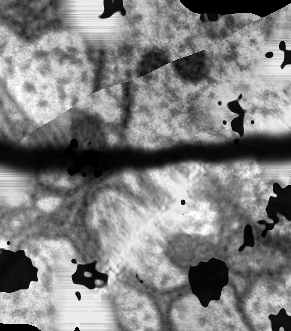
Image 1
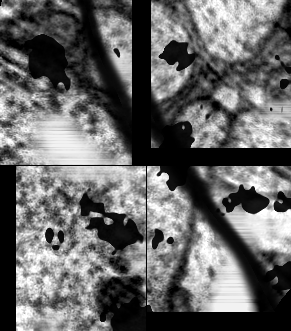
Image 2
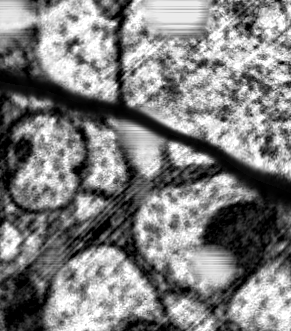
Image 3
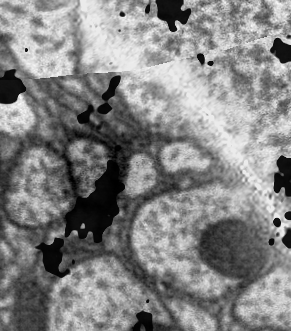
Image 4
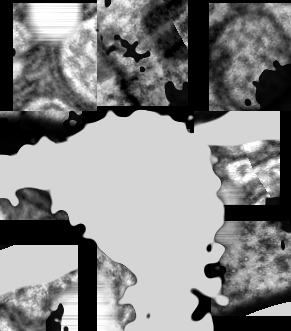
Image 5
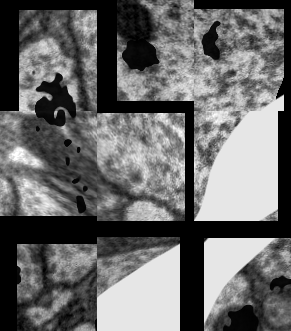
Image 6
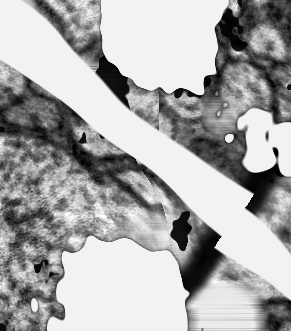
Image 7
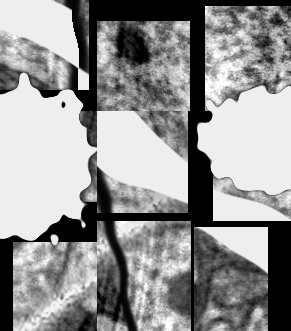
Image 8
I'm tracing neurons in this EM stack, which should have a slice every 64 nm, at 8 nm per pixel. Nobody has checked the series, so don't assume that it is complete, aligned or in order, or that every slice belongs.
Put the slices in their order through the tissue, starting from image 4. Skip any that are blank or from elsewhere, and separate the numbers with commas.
4, 5, 3, 2, 6, 1, 8, 7

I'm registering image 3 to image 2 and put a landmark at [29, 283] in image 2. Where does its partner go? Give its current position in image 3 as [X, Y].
[271, 24]

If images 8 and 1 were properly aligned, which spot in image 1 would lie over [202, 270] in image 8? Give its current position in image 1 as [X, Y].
[222, 235]

